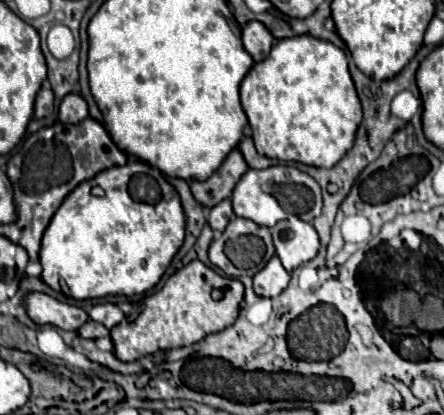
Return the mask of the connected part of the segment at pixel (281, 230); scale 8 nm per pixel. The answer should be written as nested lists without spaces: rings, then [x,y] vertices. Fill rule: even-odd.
[[[290,216],[270,228],[276,254],[282,260],[282,266],[292,272],[296,266],[312,260],[318,254],[320,240],[312,224],[302,222],[296,216]]]

